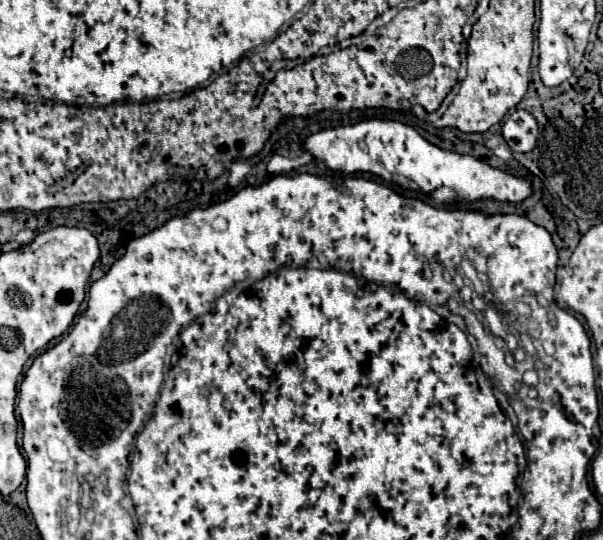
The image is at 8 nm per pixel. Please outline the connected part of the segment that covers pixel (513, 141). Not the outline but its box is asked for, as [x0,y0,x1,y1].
[503,109,539,153]

